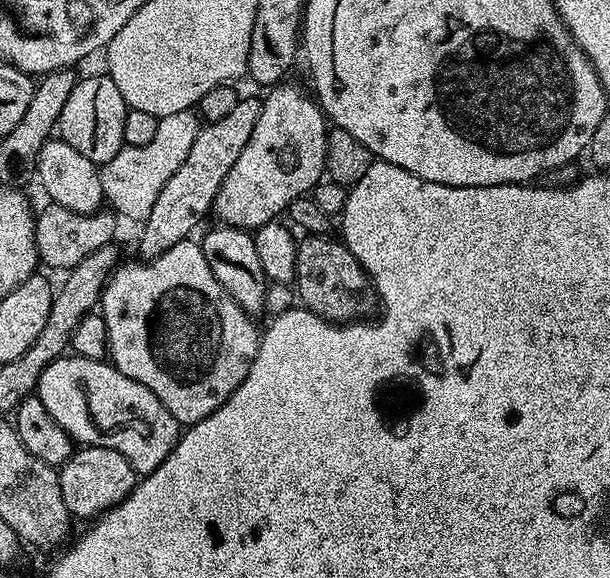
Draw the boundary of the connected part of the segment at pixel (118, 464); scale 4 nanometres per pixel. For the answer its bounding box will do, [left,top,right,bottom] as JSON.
[59,447,138,520]

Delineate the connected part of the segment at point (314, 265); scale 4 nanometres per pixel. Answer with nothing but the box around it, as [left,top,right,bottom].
[294,234,378,324]

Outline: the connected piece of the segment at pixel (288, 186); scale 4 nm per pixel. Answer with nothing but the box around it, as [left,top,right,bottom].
[214,82,329,230]

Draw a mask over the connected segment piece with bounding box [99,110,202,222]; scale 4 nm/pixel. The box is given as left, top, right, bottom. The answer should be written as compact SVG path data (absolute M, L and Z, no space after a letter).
M189 110L160 117L158 135L150 142L150 146L125 146L110 158L110 162L99 165L102 182L102 194L107 207L117 217L125 216L128 220L142 222L150 214L154 202L158 202L158 194L162 186L170 182L170 177L177 172L178 166L190 154L190 146L194 146L194 138L198 138L202 120L196 117L195 111Z

